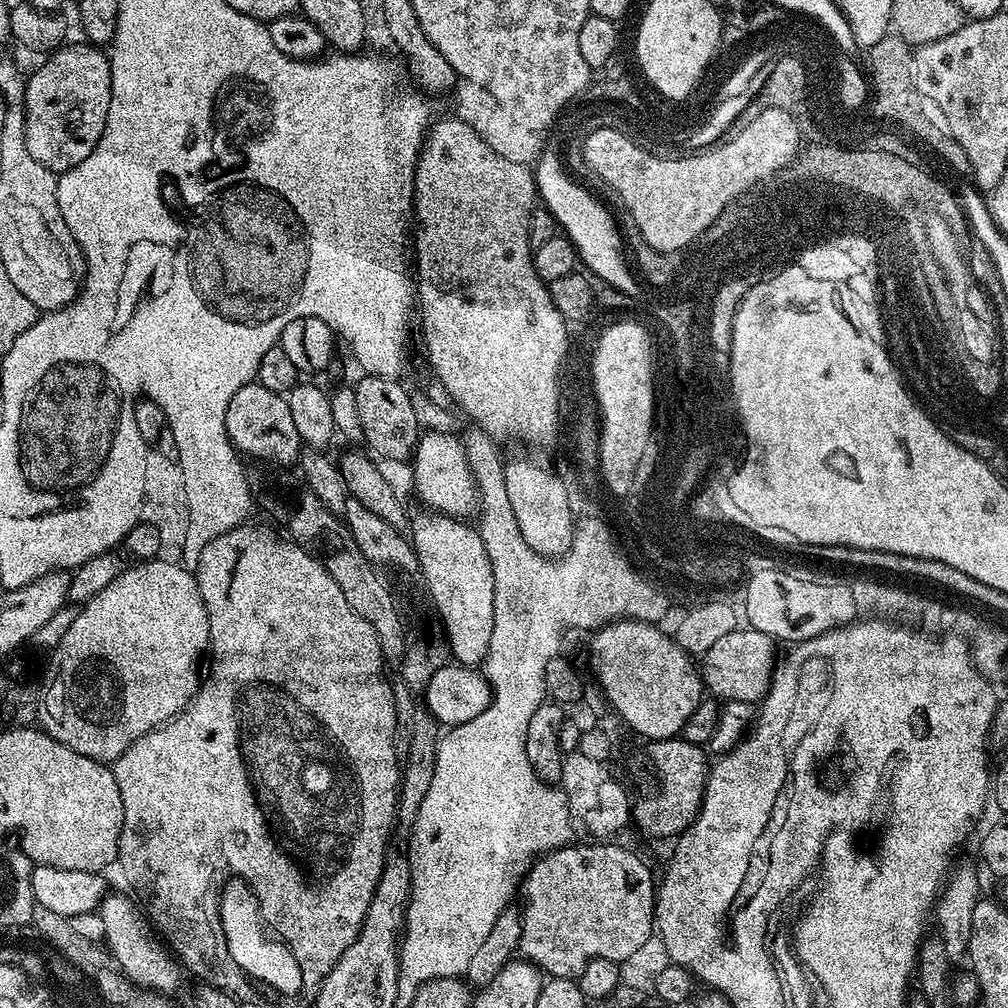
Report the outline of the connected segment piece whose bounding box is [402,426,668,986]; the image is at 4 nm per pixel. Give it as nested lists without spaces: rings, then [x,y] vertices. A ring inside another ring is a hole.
[[[468,426],[462,435],[464,453],[472,471],[472,477],[476,480],[476,494],[478,497],[478,531],[482,542],[485,544],[486,553],[490,558],[490,566],[493,567],[494,576],[494,610],[493,610],[493,633],[490,636],[489,648],[484,654],[482,671],[492,687],[492,701],[482,714],[470,722],[462,722],[457,728],[448,728],[439,737],[436,746],[436,761],[434,762],[434,778],[430,781],[430,790],[426,790],[426,798],[422,798],[422,806],[418,806],[416,819],[410,825],[412,833],[408,836],[407,862],[412,871],[412,896],[408,899],[408,914],[405,926],[402,930],[402,976],[412,986],[423,986],[438,978],[450,978],[451,976],[463,977],[468,971],[474,953],[482,946],[482,941],[494,930],[494,922],[503,914],[505,908],[513,903],[512,895],[518,892],[522,881],[527,876],[533,863],[540,859],[546,852],[553,852],[555,848],[565,847],[573,839],[574,828],[568,816],[567,798],[560,786],[549,786],[541,780],[540,775],[534,770],[530,758],[526,758],[526,726],[530,726],[530,717],[534,710],[538,710],[540,704],[545,703],[546,693],[544,690],[544,671],[546,662],[561,651],[560,631],[566,628],[578,628],[580,630],[595,630],[617,618],[629,618],[641,620],[644,623],[659,623],[668,608],[668,602],[664,595],[648,582],[646,582],[633,568],[627,556],[614,542],[611,530],[598,516],[577,517],[573,523],[571,544],[567,552],[561,557],[545,557],[539,555],[530,546],[526,546],[526,538],[522,538],[522,530],[518,530],[518,518],[514,518],[514,510],[510,510],[510,497],[506,494],[506,476],[504,474],[504,460],[492,437],[478,427]]]

